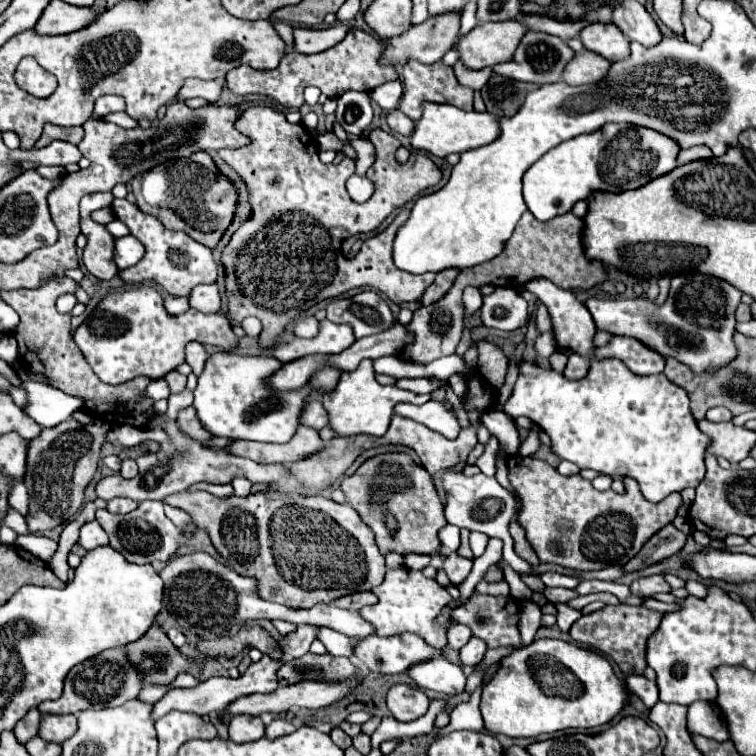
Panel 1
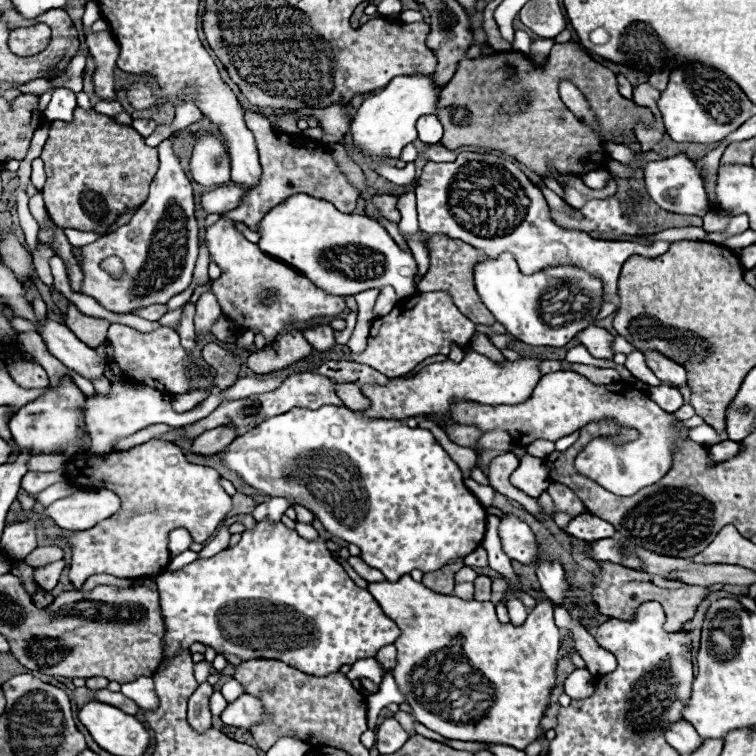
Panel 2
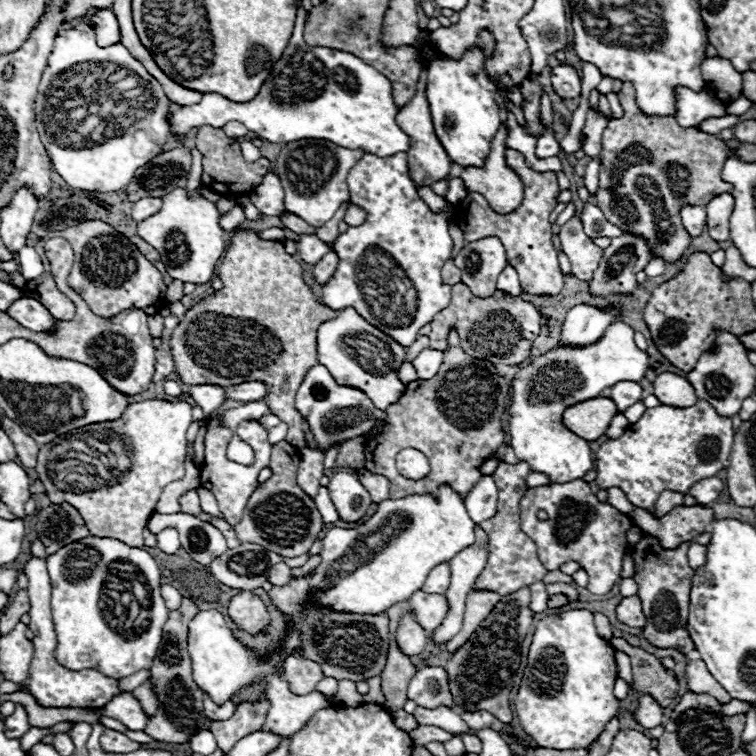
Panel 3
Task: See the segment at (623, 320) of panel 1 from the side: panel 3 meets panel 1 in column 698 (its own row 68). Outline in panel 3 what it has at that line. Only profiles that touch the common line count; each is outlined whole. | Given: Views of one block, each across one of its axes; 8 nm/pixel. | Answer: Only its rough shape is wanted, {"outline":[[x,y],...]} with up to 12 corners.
{"outline":[[292,38],[250,102],[203,94],[174,132],[238,120],[262,140],[408,152],[392,82]]}

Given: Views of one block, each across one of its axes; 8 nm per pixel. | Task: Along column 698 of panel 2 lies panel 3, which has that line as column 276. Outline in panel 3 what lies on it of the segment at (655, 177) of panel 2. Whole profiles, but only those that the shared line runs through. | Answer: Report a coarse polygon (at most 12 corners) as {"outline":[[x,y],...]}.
{"outline":[[275,169],[250,194],[266,216],[284,214],[284,190]]}

